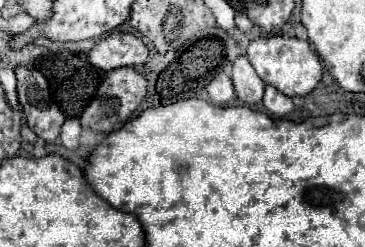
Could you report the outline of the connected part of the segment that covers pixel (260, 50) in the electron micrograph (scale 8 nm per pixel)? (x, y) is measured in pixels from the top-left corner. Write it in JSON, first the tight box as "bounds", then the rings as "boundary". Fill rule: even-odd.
{"bounds":[248,36,322,96],"boundary":[[[284,36],[256,38],[248,44],[248,60],[254,66],[256,74],[264,80],[264,84],[278,88],[286,96],[304,96],[312,92],[322,78],[322,64],[318,56],[310,50],[308,42],[300,38],[284,38]]]}

